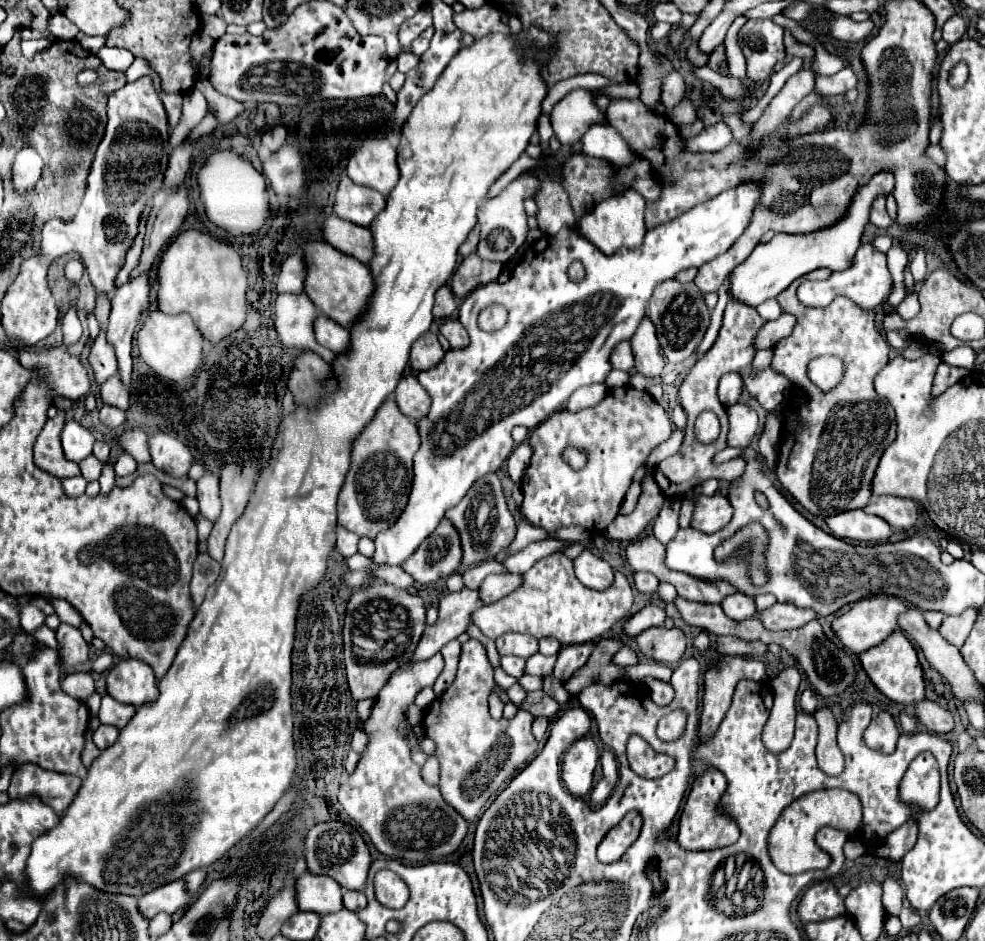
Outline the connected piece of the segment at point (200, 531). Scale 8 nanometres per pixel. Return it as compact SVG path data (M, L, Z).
M199 514L195 518L195 522L199 541L207 540L213 528L213 524Z

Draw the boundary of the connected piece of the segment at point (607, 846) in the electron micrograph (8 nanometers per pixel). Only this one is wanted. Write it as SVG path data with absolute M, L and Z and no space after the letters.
M629 812L623 816L623 820L613 826L605 838L597 846L597 858L601 862L615 862L621 858L621 854L631 846L631 842L637 838L641 830L641 816L637 812Z

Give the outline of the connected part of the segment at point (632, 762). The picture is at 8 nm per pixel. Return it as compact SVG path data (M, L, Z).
M639 734L627 742L627 760L631 770L643 778L659 778L675 768L675 758L655 752Z

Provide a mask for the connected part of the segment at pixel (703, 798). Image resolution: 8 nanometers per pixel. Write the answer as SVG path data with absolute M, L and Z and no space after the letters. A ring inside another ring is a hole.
M707 768L705 772L701 772L693 784L691 784L691 792L685 800L685 806L681 810L681 818L679 818L679 836L677 842L683 850L715 850L715 848L723 848L729 844L735 844L739 838L739 828L733 820L725 818L719 812L713 812L713 794L723 794L727 782L725 776L715 770L715 768Z

